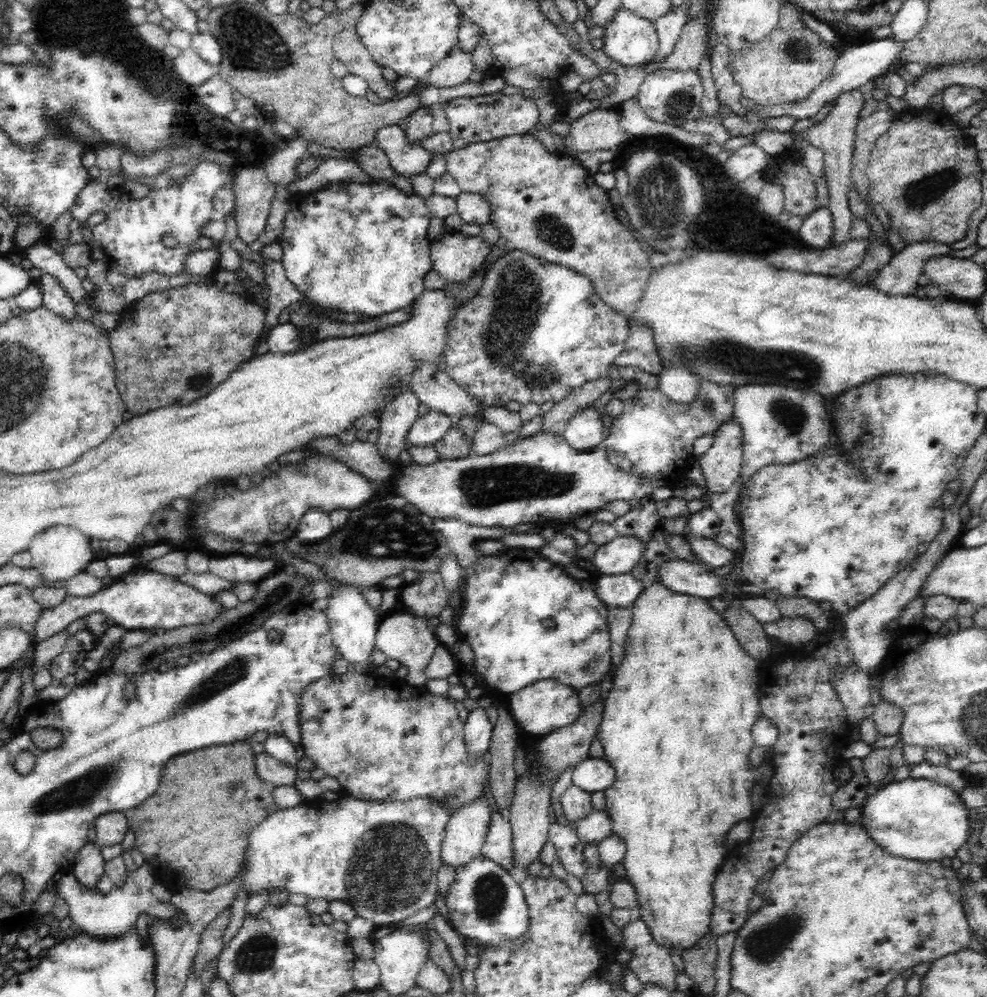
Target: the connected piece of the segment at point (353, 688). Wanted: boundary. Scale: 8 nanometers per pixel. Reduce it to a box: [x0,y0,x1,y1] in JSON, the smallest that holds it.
[298,672,490,812]

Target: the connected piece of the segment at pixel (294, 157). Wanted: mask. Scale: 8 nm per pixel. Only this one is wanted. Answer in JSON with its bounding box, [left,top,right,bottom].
[262,137,309,188]

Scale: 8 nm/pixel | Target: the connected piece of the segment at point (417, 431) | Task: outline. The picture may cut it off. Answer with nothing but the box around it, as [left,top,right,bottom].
[406,411,455,447]

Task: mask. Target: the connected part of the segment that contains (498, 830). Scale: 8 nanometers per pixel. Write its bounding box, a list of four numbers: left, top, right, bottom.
[481,812,516,870]

